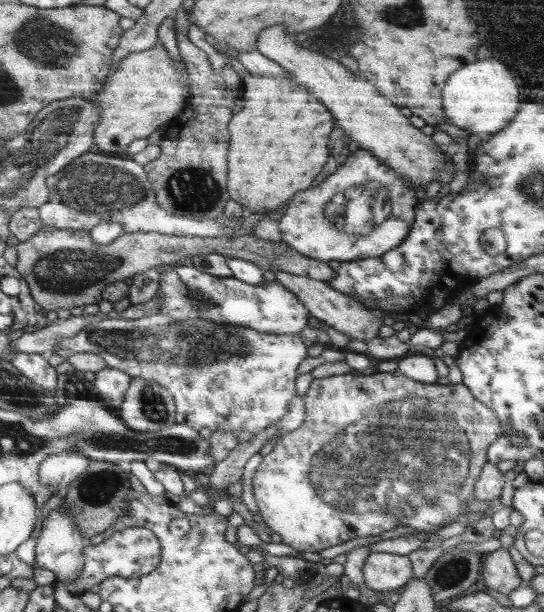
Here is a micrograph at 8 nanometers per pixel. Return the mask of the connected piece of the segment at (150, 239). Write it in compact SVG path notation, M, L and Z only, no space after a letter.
M45 227L33 239L17 245L19 260L17 267L22 277L30 284L36 302L46 312L72 309L87 304L104 302L105 290L116 282L132 277L154 266L175 266L188 256L222 254L249 260L263 270L280 270L297 276L312 277L326 281L337 277L336 269L330 268L327 261L304 256L284 241L276 243L254 235L238 234L234 237L174 236L160 232L132 232L122 235L112 244L99 244L88 230L62 230Z

